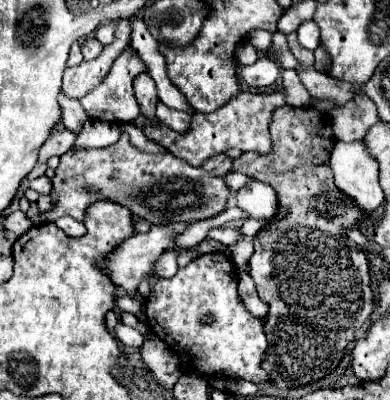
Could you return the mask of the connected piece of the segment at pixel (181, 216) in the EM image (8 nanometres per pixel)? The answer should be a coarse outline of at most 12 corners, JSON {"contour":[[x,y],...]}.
{"contour":[[126,132],[60,158],[48,222],[116,200],[162,226],[218,216],[222,176]]}

